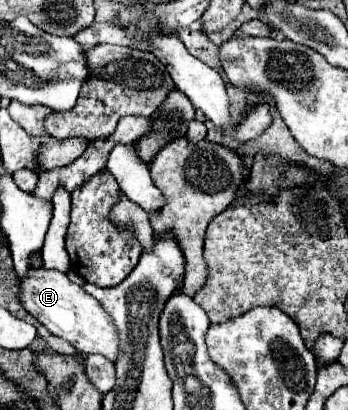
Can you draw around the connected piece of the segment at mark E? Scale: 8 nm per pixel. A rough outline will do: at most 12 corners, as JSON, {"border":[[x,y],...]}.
{"border":[[30,269],[18,299],[80,353],[118,359],[106,311],[66,273]]}

